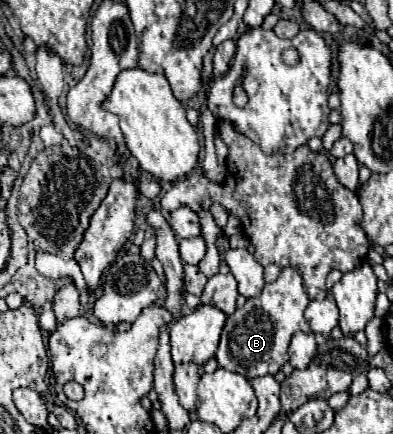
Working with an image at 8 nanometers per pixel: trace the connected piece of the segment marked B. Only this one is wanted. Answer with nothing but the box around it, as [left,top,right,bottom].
[216,268,310,378]

